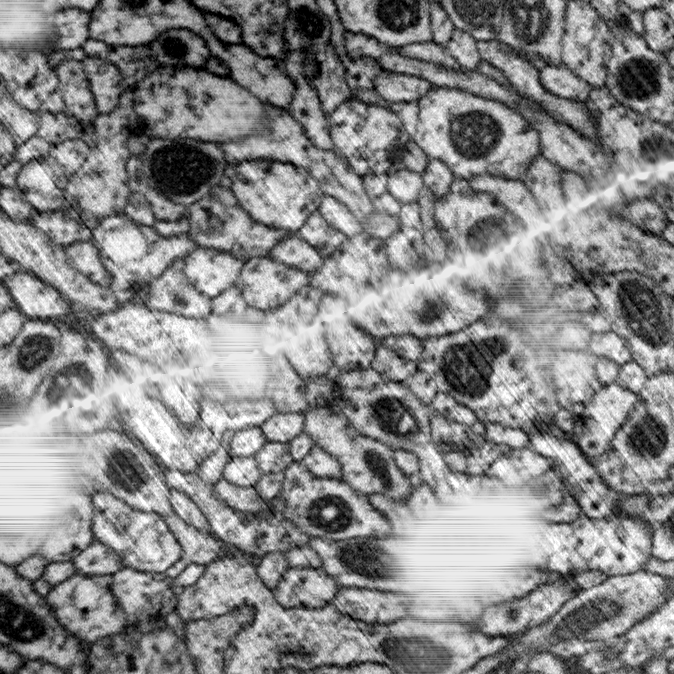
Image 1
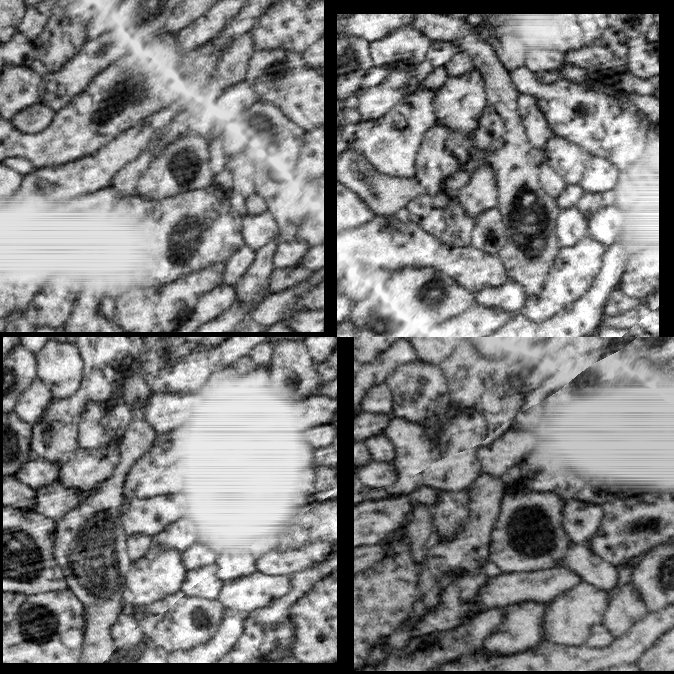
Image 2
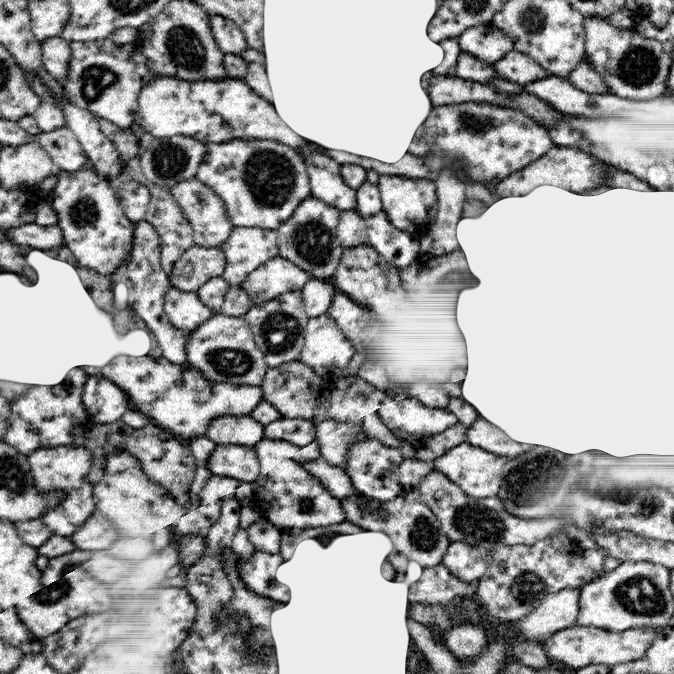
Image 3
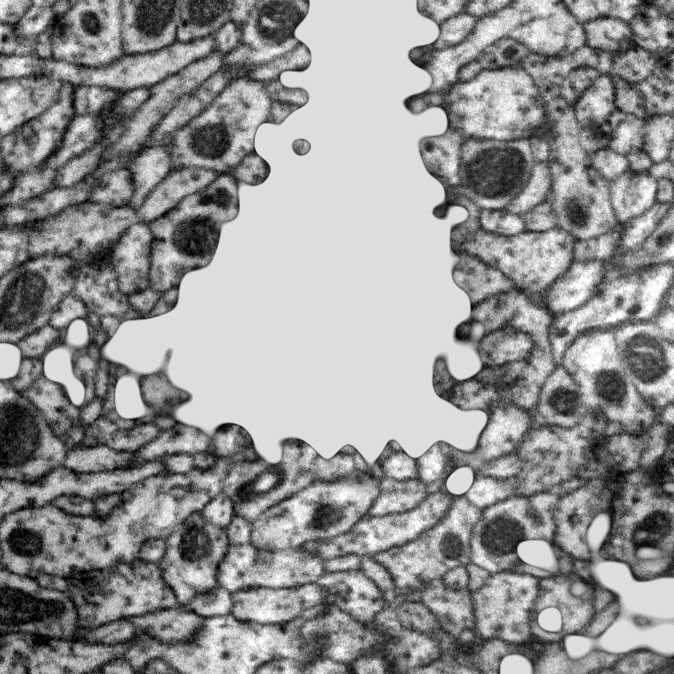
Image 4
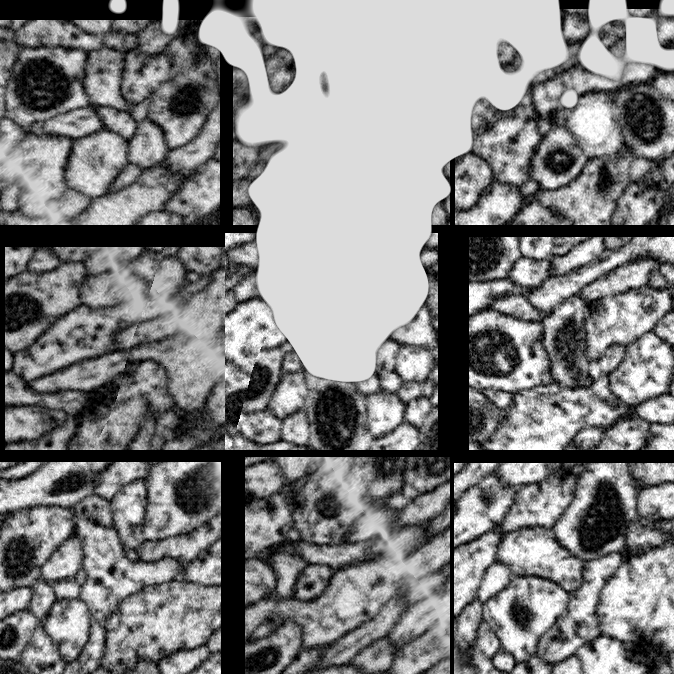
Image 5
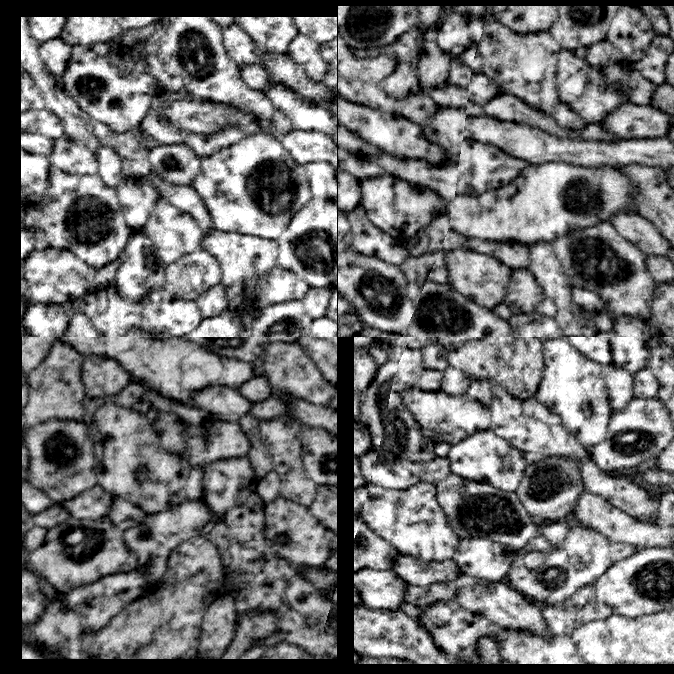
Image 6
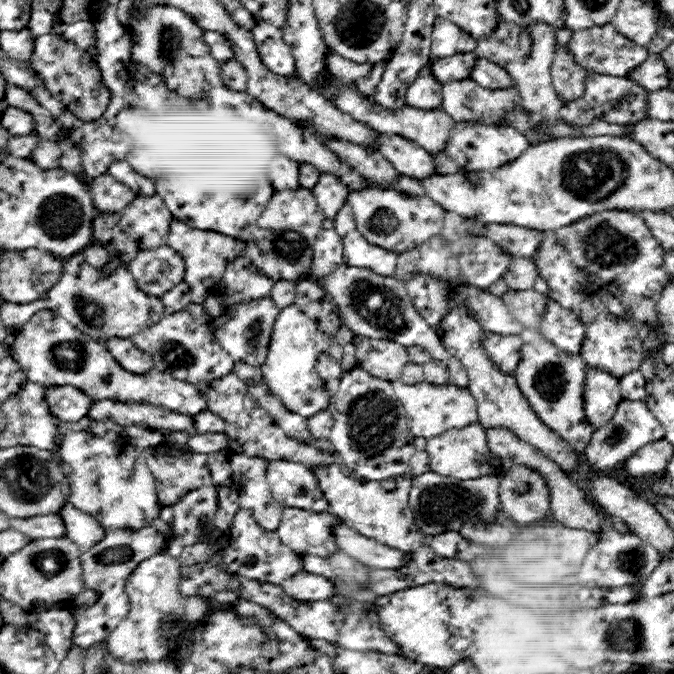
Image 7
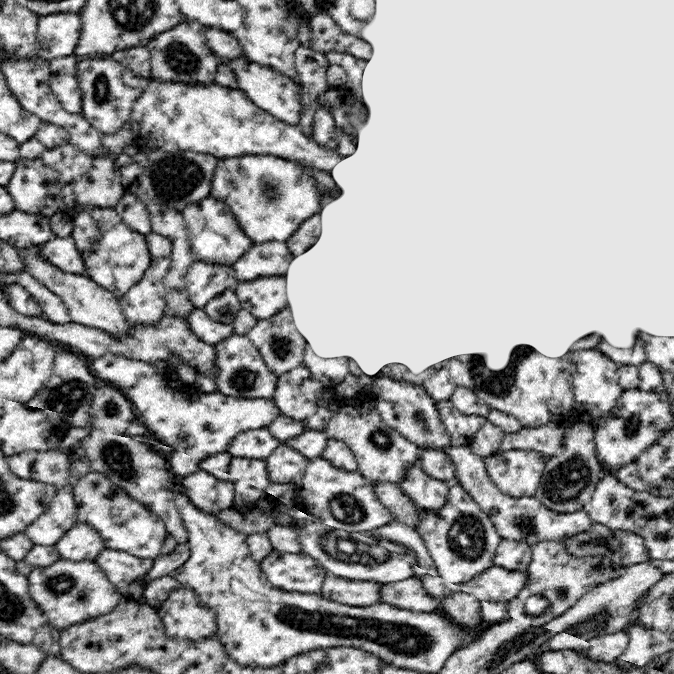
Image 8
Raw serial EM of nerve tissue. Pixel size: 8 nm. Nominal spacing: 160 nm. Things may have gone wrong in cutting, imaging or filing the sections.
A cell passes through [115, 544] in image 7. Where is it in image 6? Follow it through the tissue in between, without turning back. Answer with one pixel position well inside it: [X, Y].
[155, 538]

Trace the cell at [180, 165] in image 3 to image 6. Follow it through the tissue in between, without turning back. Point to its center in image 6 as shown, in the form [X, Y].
[177, 164]

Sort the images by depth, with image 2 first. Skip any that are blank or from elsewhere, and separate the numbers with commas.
2, 5, 4, 1, 8, 3, 6, 7

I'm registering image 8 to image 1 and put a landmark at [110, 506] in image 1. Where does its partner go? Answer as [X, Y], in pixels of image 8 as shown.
[107, 496]

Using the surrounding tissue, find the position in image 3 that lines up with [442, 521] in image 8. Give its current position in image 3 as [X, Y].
[412, 523]

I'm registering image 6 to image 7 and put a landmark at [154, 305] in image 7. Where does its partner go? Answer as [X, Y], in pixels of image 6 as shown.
[179, 307]

